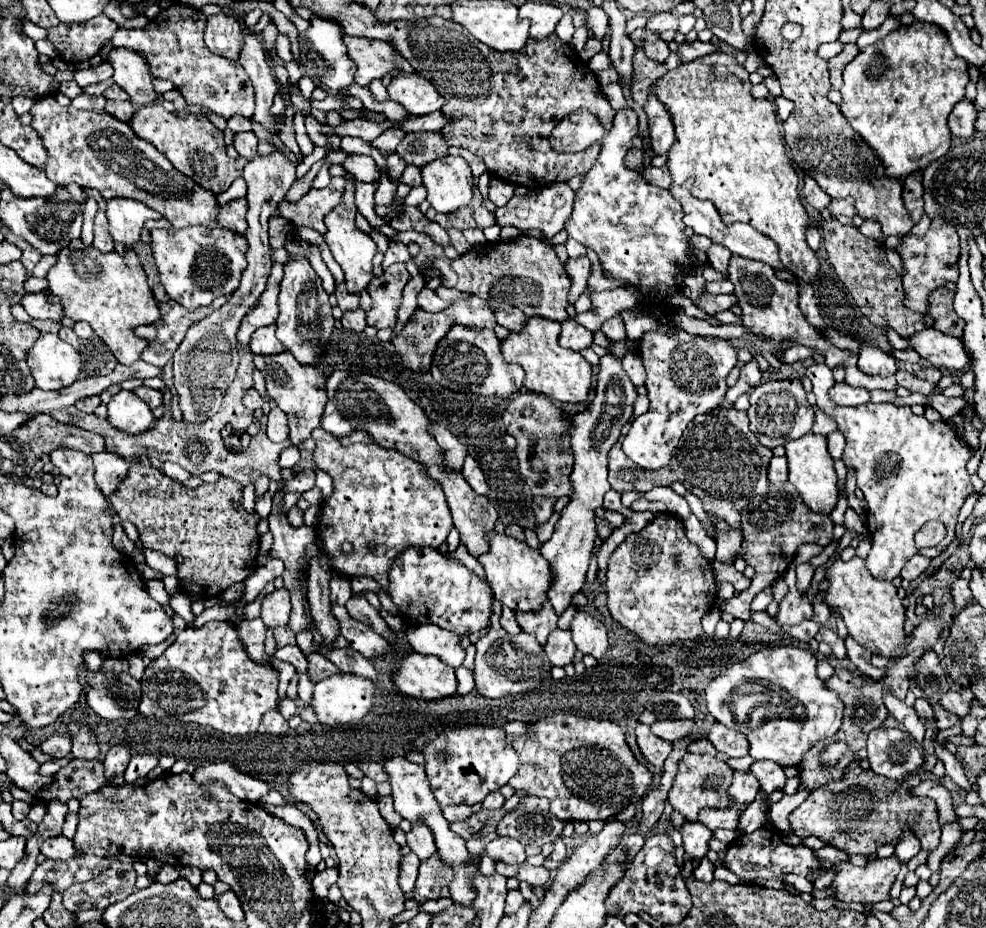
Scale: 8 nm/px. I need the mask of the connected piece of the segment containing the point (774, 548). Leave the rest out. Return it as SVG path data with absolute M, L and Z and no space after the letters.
M782 482L782 484L770 484L766 496L758 496L752 500L750 506L746 506L742 510L742 534L744 534L744 542L740 548L740 556L754 566L756 570L756 578L752 578L752 584L746 592L740 592L738 598L730 598L724 600L720 606L720 612L730 612L740 620L750 620L750 602L752 598L772 586L778 578L784 576L784 572L788 570L788 564L792 562L796 550L806 544L806 542L816 542L820 546L828 546L832 542L832 518L830 516L822 516L822 514L814 514L810 512L802 500L798 498L798 492L794 490L794 486L790 482Z

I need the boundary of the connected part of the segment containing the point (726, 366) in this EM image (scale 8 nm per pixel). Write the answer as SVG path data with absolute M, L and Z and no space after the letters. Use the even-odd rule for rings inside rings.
M646 332L642 336L642 344L638 350L642 354L644 368L648 372L646 390L648 390L650 408L646 414L634 418L630 432L622 440L622 450L638 466L642 466L646 470L658 470L670 462L672 452L678 446L684 428L698 414L706 414L706 412L720 408L720 404L726 396L726 390L728 390L726 376L736 366L736 348L730 342L724 342L718 338L698 338L688 332Z

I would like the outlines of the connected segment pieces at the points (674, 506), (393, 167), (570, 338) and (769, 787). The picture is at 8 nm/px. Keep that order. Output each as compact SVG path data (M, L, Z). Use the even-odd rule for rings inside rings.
M654 488L654 490L646 492L644 498L646 500L652 500L652 502L658 502L660 500L670 514L676 514L680 518L688 518L692 514L686 498L680 496L680 494L676 494L672 488Z
M392 152L390 156L386 156L386 166L388 166L388 174L400 174L404 170L406 162L396 152Z
M564 320L562 322L562 332L560 332L560 344L564 348L580 352L580 350L592 346L592 332L586 330L584 326L580 326L574 320Z
M758 760L750 766L750 770L754 772L754 776L758 776L760 788L770 794L774 790L782 790L786 784L786 774L782 770L780 764L774 764L770 760Z

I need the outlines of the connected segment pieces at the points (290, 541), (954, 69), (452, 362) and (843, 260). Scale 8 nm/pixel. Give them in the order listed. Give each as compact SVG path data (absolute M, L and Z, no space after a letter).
M276 496L274 506L272 506L272 514L270 514L270 518L268 518L268 522L270 522L270 532L274 534L274 546L272 546L272 550L270 550L270 556L272 556L272 558L280 558L280 560L284 562L284 566L286 566L282 578L284 578L284 588L288 588L288 592L290 592L290 596L292 596L292 614L290 614L288 626L290 626L294 632L300 632L300 630L304 630L304 628L310 624L310 618L304 614L304 604L302 604L304 592L300 590L300 584L298 584L298 580L300 580L302 576L298 574L298 570L300 570L300 560L304 558L306 544L314 542L314 530L312 530L312 528L306 528L306 526L292 528L292 526L288 524L288 520L286 520L286 514L280 512L280 506L282 506L282 498Z
M914 22L900 26L872 46L860 50L860 54L844 68L844 84L840 110L848 124L862 136L884 166L886 178L906 178L914 172L924 170L932 160L944 156L950 150L950 128L948 114L958 100L964 98L964 86L968 82L968 66L950 46L944 30L936 24Z
M454 326L438 344L432 360L430 374L436 384L460 390L460 392L472 392L482 396L500 396L508 398L510 394L518 392L524 382L524 372L518 368L518 364L506 364L500 354L500 340L494 334L494 330L482 330L482 328L470 328L470 326Z
M824 220L824 246L828 252L828 260L836 268L838 280L848 288L850 296L860 306L862 314L880 328L892 328L902 338L910 338L916 332L924 330L924 318L926 314L910 312L902 304L902 282L896 280L896 270L886 260L886 246L878 240L862 236L862 232L856 226L840 224L838 220Z

